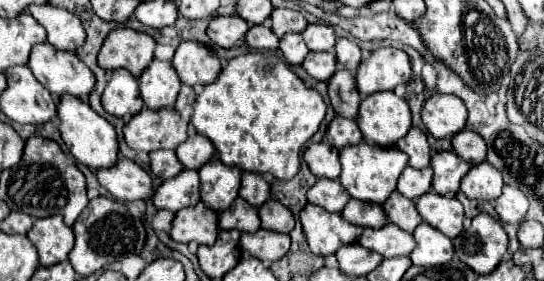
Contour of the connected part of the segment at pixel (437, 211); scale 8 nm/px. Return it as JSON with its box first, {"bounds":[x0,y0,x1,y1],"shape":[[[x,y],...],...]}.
{"bounds":[416,192,464,238],"shape":[[[426,192],[416,200],[416,208],[424,222],[438,228],[448,238],[456,238],[462,232],[464,210],[456,198],[446,198],[436,192]]]}

